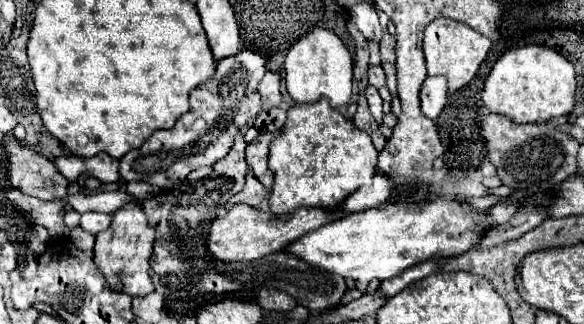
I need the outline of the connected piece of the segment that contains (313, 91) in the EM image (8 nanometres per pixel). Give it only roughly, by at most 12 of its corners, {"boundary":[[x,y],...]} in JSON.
{"boundary":[[313,29],[285,57],[295,103],[349,103],[353,59]]}

